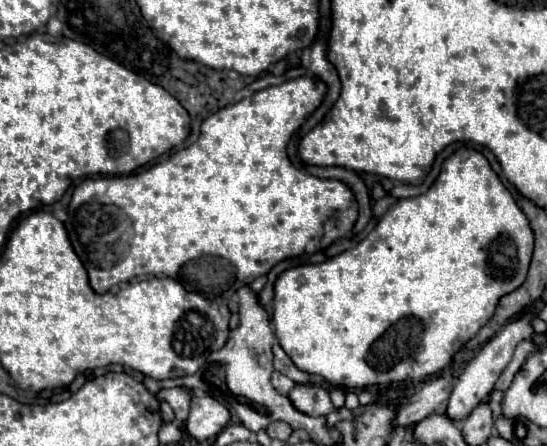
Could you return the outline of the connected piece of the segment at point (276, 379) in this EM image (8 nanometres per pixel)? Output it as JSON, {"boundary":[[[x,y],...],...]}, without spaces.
{"boundary":[[[274,372],[274,374],[272,374],[272,386],[274,386],[282,396],[288,396],[288,392],[296,386],[296,382],[292,382],[290,378],[282,376],[280,372]]]}

